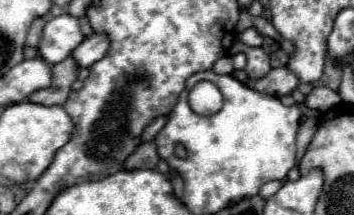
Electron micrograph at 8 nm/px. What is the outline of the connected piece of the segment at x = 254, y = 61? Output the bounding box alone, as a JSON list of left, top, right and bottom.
[231,40,271,78]

